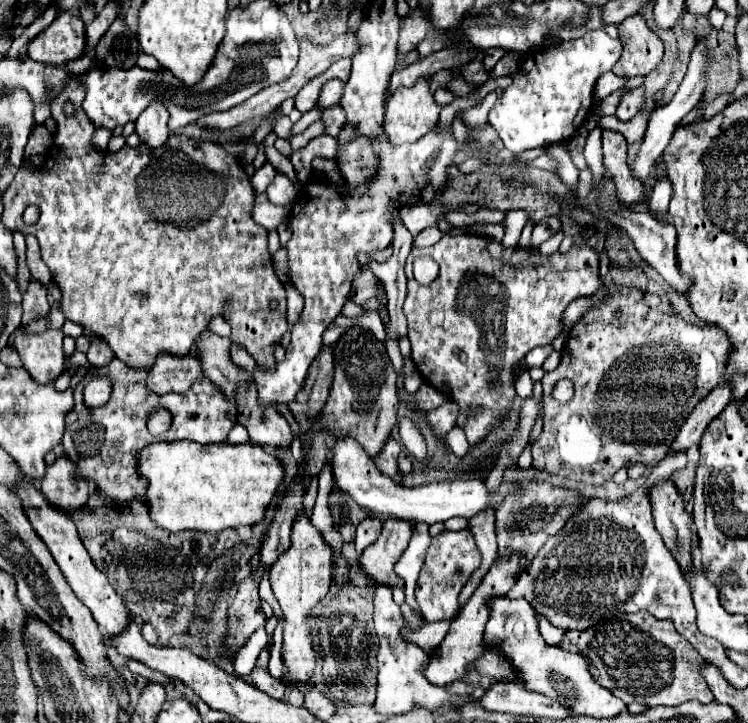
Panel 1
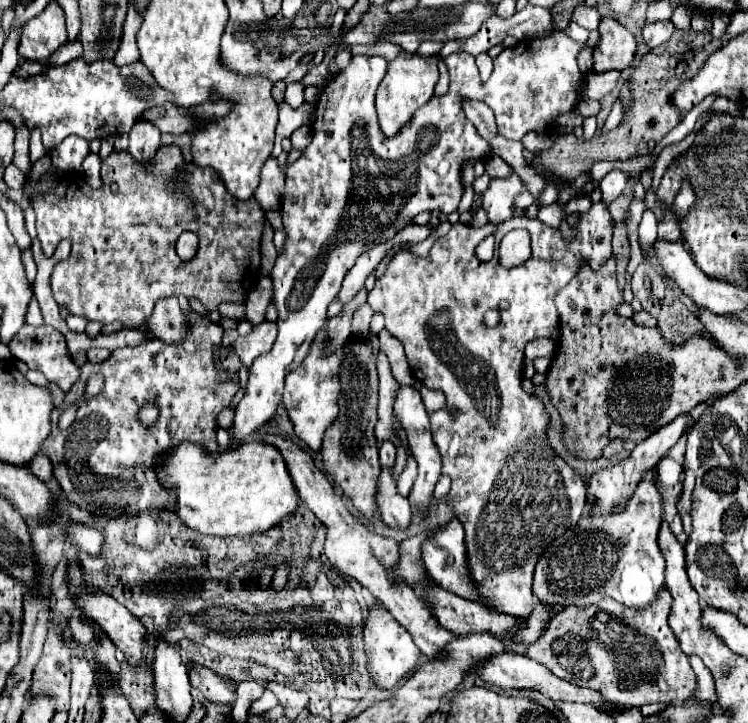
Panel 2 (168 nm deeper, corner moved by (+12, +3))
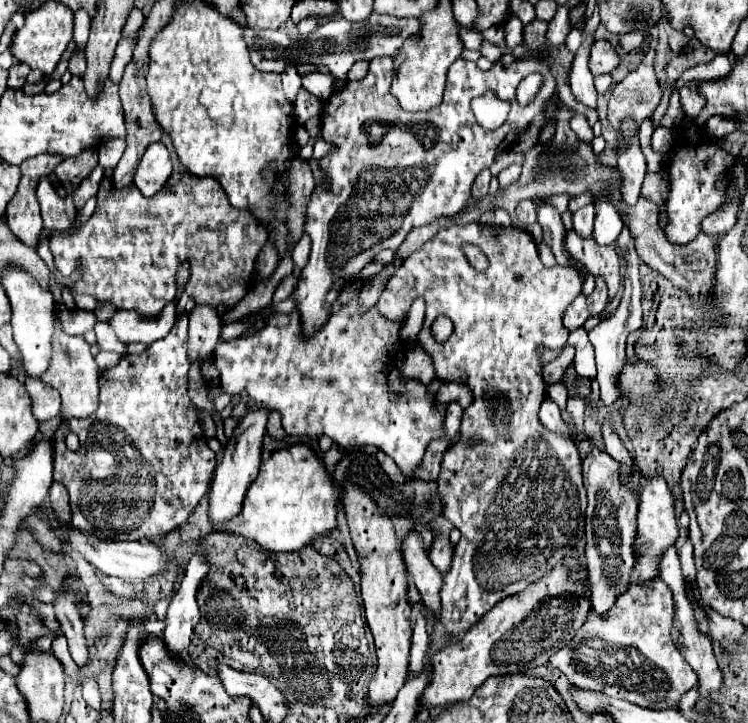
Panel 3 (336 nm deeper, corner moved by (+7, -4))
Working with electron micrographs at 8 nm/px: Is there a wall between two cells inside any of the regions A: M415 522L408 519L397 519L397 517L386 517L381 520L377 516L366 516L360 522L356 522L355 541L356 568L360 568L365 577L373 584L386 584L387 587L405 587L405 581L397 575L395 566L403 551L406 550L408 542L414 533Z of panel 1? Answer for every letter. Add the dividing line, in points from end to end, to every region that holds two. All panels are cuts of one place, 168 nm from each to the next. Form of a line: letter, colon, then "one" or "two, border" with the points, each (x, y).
A: two, border (382, 521), (381, 532), (376, 540), (367, 546), (358, 557), (360, 567)

